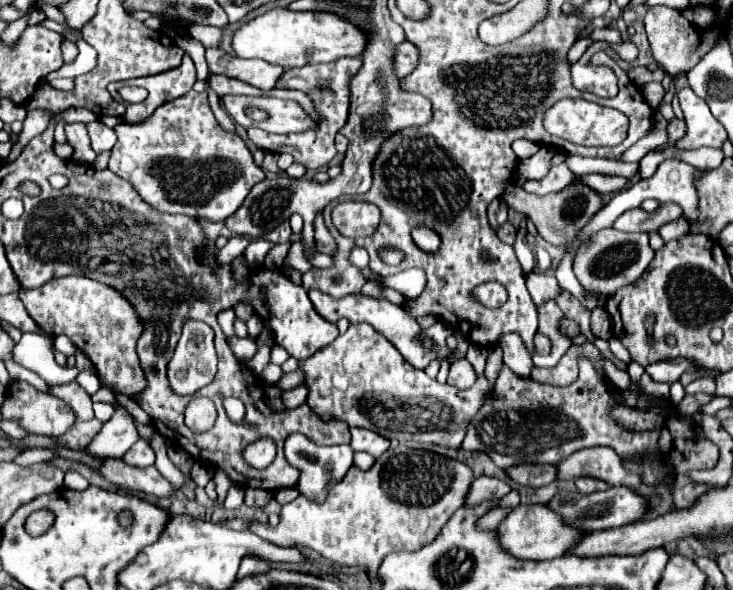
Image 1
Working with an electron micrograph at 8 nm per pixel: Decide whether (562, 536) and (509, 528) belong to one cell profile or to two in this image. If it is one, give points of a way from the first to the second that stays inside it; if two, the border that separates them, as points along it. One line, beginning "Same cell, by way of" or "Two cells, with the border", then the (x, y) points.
Same cell, by way of (536, 525)

